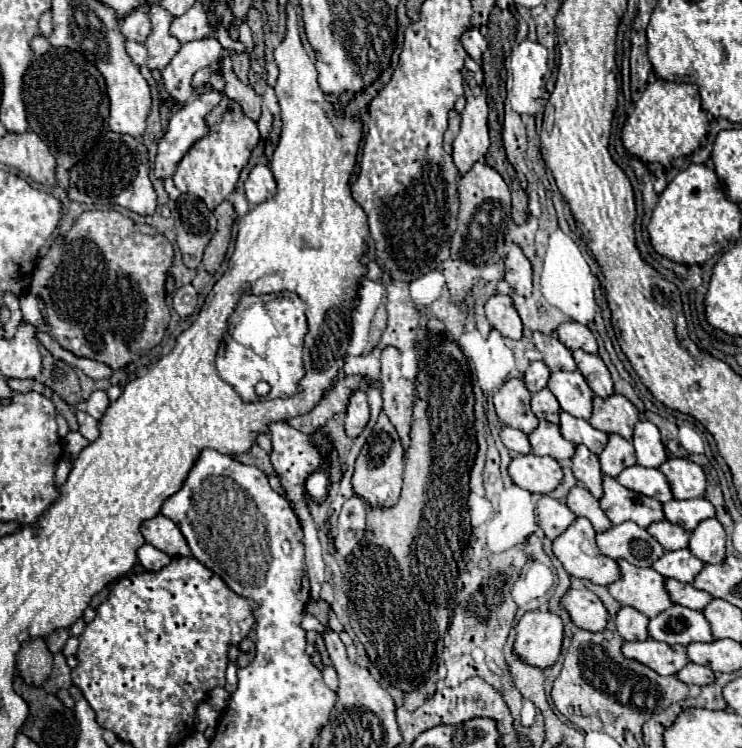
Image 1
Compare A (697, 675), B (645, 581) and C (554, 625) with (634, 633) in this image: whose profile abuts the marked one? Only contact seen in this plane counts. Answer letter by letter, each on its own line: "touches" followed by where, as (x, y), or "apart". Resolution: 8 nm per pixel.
A: apart
B: touches (636, 609)
C: apart

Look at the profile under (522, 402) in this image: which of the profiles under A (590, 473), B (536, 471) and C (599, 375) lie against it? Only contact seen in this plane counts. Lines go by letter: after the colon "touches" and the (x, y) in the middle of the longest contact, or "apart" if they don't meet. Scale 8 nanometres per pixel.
A: apart
B: apart
C: apart

